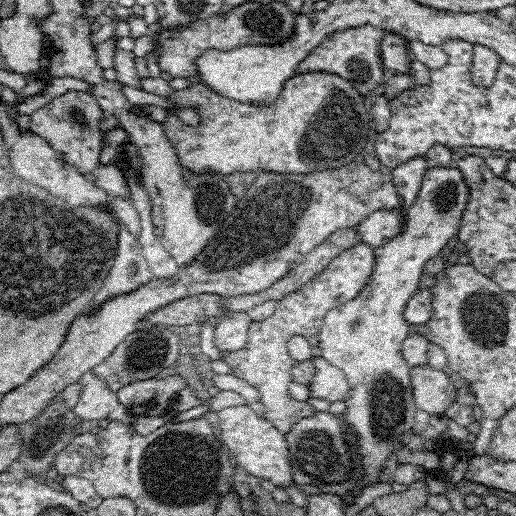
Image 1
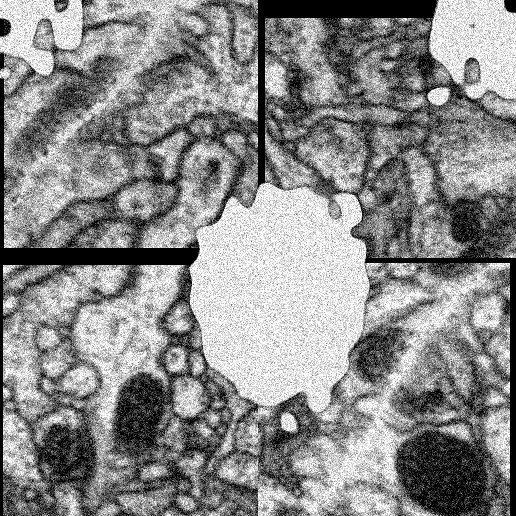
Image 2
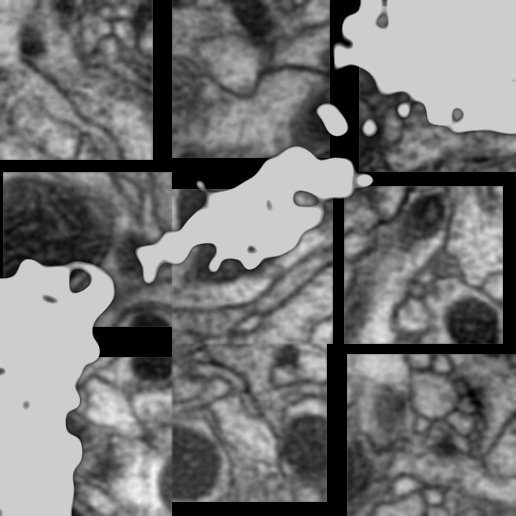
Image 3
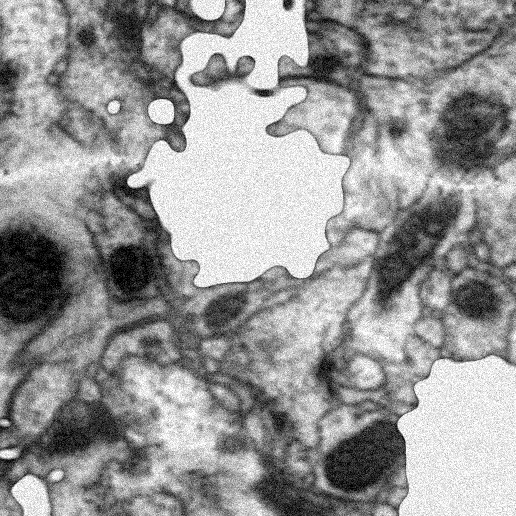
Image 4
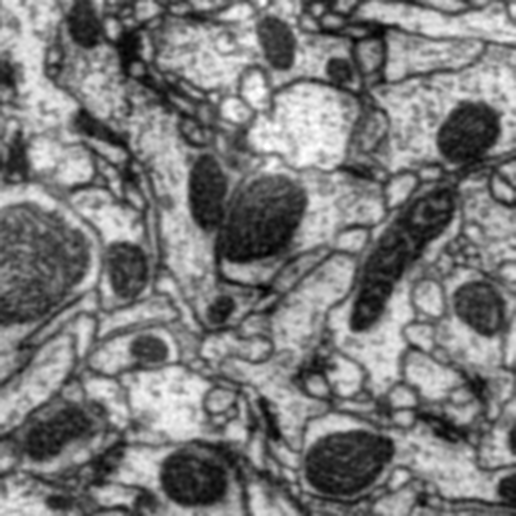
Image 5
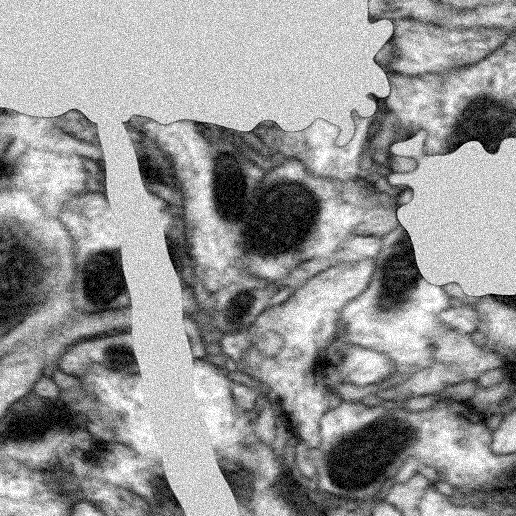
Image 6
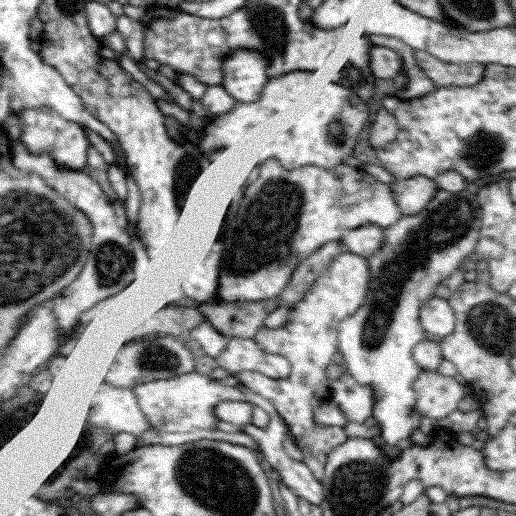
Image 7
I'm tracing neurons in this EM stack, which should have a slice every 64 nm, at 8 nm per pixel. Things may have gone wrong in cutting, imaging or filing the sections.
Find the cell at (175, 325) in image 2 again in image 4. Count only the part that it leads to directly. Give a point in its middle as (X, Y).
(435, 290)

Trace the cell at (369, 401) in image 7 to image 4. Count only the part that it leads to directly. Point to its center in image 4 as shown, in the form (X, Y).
(367, 375)

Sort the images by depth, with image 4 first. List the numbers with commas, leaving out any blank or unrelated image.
4, 6, 5, 7, 3, 1, 2

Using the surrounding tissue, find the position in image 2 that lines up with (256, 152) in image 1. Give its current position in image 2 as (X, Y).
(511, 173)

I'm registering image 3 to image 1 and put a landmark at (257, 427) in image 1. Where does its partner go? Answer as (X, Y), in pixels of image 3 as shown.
(248, 417)

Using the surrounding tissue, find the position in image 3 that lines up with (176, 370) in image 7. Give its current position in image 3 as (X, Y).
(170, 374)

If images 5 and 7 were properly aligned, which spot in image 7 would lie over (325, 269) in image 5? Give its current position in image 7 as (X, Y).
(332, 275)

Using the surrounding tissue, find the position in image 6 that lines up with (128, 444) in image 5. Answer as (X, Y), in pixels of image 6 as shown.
(111, 443)

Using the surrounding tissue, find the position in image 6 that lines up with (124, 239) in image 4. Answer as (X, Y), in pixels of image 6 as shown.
(107, 243)

